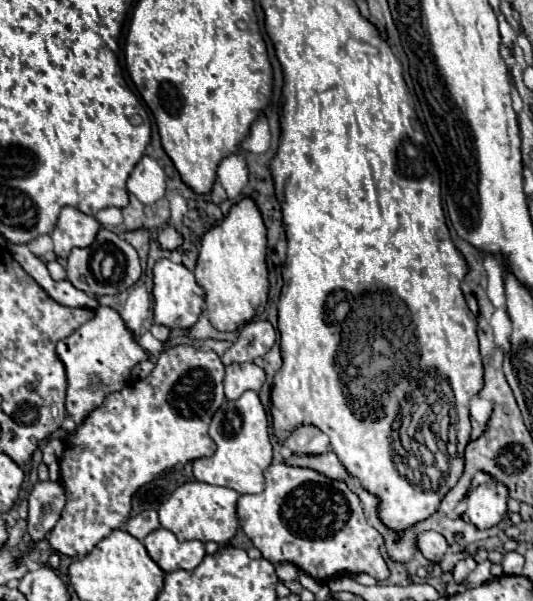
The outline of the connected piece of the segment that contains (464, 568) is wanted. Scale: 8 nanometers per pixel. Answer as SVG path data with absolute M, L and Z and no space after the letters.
M467 556L467 558L459 560L459 562L455 564L453 572L451 572L451 576L453 576L453 582L457 582L457 584L463 584L463 582L467 580L467 576L469 576L469 572L471 572L473 568L475 568L475 560L473 560L471 556Z

